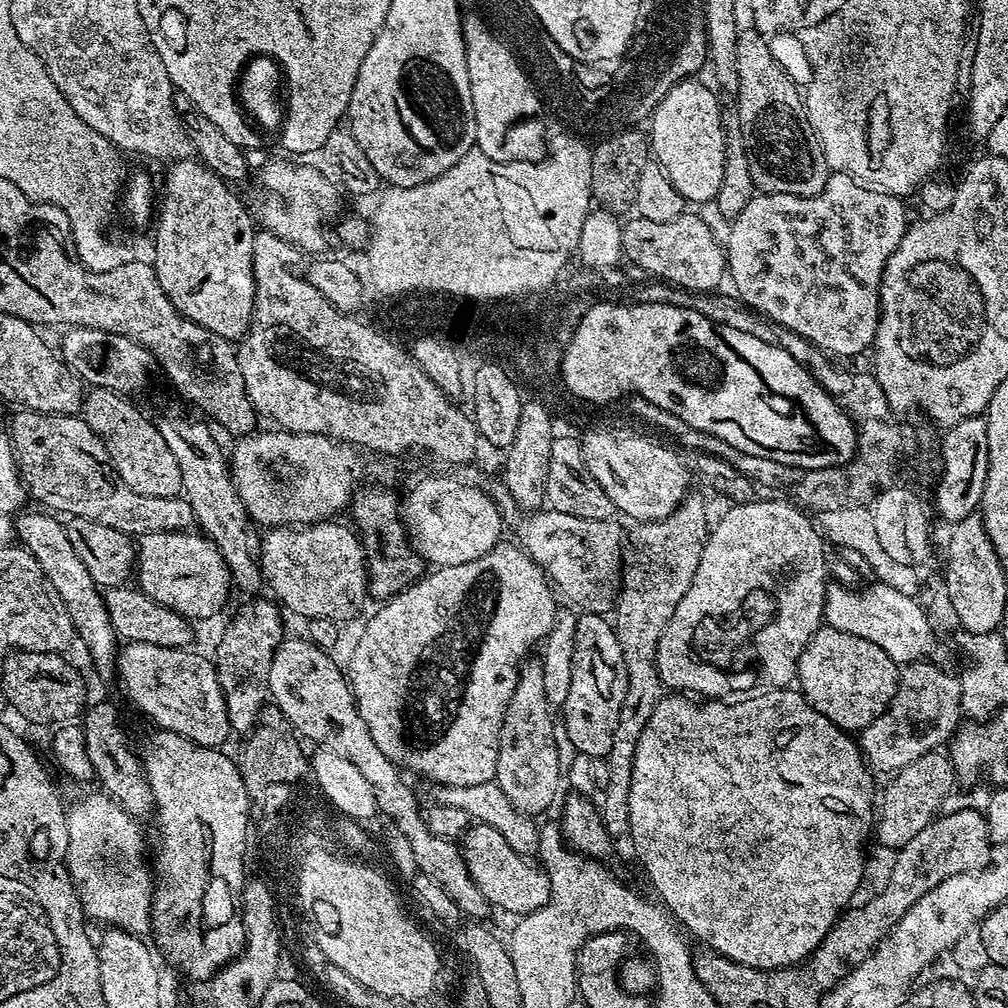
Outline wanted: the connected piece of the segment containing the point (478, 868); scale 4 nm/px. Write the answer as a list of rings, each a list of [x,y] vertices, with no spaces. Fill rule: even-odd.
[[[473,823],[462,837],[462,851],[472,881],[476,883],[478,890],[482,890],[493,909],[501,908],[504,912],[513,912],[513,917],[519,918],[529,916],[546,906],[550,899],[548,873],[529,857],[520,856],[514,851],[510,842],[506,842],[506,838],[502,838],[502,834],[494,830],[494,826]]]

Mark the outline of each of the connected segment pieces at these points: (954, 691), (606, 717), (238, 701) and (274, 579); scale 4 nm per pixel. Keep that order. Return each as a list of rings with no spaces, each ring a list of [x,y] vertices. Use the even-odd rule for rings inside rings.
[[[927,659],[916,660],[913,664],[903,665],[898,672],[899,680],[896,693],[888,708],[870,726],[861,728],[858,733],[860,753],[864,756],[864,763],[873,773],[888,772],[895,774],[902,771],[910,762],[922,758],[928,752],[935,752],[941,746],[947,745],[956,735],[962,724],[960,710],[960,681],[955,675],[943,672],[936,662]]]
[[[584,614],[576,621],[576,637],[574,638],[574,675],[570,678],[570,694],[566,694],[566,702],[562,706],[562,721],[566,728],[570,740],[576,747],[577,752],[586,754],[593,758],[606,758],[610,754],[610,745],[614,743],[614,729],[618,727],[618,713],[622,711],[622,698],[626,698],[626,666],[622,658],[622,646],[616,637],[616,629],[611,623],[608,624],[603,615],[600,614]]]
[[[268,600],[246,604],[233,616],[214,655],[217,678],[225,694],[230,728],[236,734],[250,732],[266,706],[269,699],[270,664],[286,634],[281,607],[275,601]]]
[[[321,522],[307,526],[267,529],[262,536],[260,549],[260,572],[264,575],[264,584],[272,587],[271,595],[287,611],[296,616],[304,616],[305,621],[312,619],[330,619],[335,622],[348,620],[370,596],[370,577],[366,563],[364,545],[357,533],[347,523]]]

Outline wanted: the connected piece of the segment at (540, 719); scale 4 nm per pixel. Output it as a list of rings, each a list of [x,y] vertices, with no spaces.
[[[529,659],[520,669],[510,706],[506,706],[506,714],[502,718],[495,778],[502,794],[510,800],[510,806],[529,818],[539,817],[539,812],[546,811],[555,802],[560,780],[562,784],[558,749],[554,744],[556,720],[552,712],[554,706],[546,698],[546,682],[542,682],[540,661]]]

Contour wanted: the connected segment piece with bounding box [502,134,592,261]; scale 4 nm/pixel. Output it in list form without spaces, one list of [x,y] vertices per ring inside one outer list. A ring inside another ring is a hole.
[[[569,134],[552,145],[550,166],[532,168],[525,164],[514,164],[506,167],[506,174],[502,174],[506,176],[506,186],[518,186],[526,192],[528,200],[532,200],[538,222],[548,228],[552,240],[564,238],[564,256],[569,261],[579,246],[579,235],[582,234],[583,222],[586,221],[592,203],[592,176],[587,159],[589,152],[582,152],[584,143],[581,137]]]

